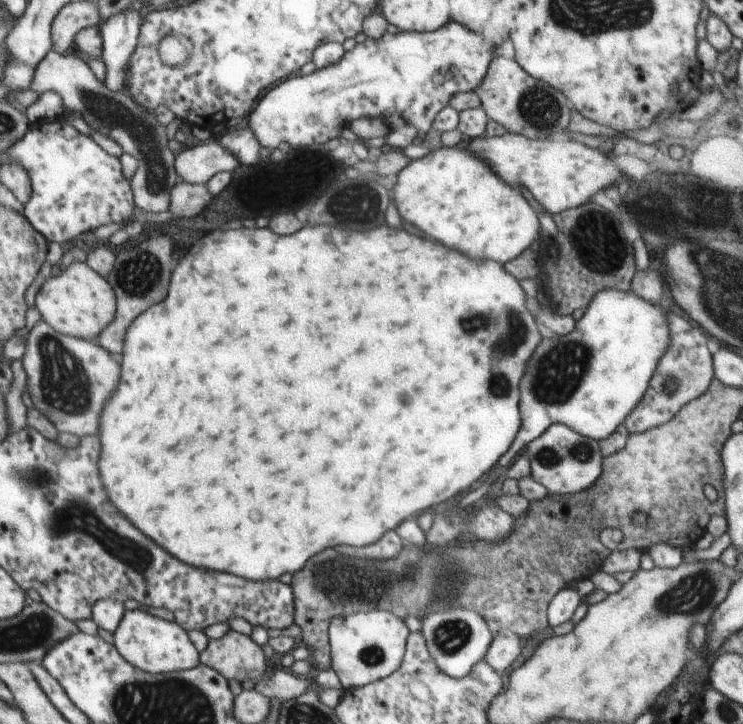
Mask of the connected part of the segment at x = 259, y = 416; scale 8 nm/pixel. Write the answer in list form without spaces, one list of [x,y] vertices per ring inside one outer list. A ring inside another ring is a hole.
[[[306,226],[300,232],[292,236],[278,236],[268,228],[242,228],[242,230],[214,230],[200,238],[192,252],[182,260],[178,266],[170,296],[162,304],[154,306],[146,314],[142,314],[128,331],[126,338],[126,354],[124,354],[124,364],[122,364],[122,382],[114,396],[108,400],[104,414],[102,414],[102,444],[104,444],[104,454],[100,461],[102,478],[110,500],[118,506],[128,520],[132,520],[134,526],[138,526],[142,532],[146,532],[152,540],[156,540],[162,548],[166,548],[172,556],[180,558],[182,562],[194,566],[194,568],[204,568],[204,570],[216,570],[216,572],[230,572],[234,576],[246,578],[246,580],[278,580],[282,574],[293,574],[302,570],[308,558],[314,554],[330,548],[330,546],[366,546],[376,540],[386,530],[394,530],[400,522],[404,522],[410,516],[416,516],[418,512],[436,506],[440,502],[446,502],[454,498],[458,492],[466,491],[466,488],[478,488],[482,480],[495,473],[502,460],[506,460],[506,454],[510,447],[514,446],[516,434],[521,431],[520,424],[520,390],[518,384],[524,376],[526,362],[530,360],[532,350],[540,344],[540,332],[536,326],[536,320],[532,318],[530,310],[526,308],[524,302],[524,288],[518,288],[518,282],[504,270],[502,264],[494,260],[484,260],[484,262],[474,262],[472,258],[468,260],[466,256],[444,248],[442,244],[436,244],[428,238],[418,238],[408,234],[406,230],[392,230],[388,226],[378,226],[368,232],[360,230],[344,230],[344,228],[334,228],[334,226]]]

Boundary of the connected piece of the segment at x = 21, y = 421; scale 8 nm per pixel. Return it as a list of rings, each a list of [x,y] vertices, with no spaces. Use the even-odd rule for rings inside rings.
[[[20,360],[20,368],[15,369],[15,382],[9,392],[8,398],[8,416],[10,416],[10,426],[12,431],[21,431],[29,427],[29,410],[24,404],[24,391],[28,390],[28,370],[23,360]]]

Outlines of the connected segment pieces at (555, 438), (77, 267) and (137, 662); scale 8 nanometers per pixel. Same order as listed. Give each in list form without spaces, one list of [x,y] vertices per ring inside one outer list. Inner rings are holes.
[[[553,424],[525,448],[530,460],[531,477],[550,494],[576,495],[586,491],[604,474],[604,454],[599,441],[580,436],[564,424]]]
[[[87,262],[72,263],[58,276],[49,277],[34,298],[43,318],[54,328],[84,340],[98,342],[118,316],[119,300],[113,284]]]
[[[149,608],[126,610],[126,616],[115,632],[115,644],[134,666],[154,673],[172,673],[196,668],[198,650],[190,634],[177,621],[170,622],[149,611]]]

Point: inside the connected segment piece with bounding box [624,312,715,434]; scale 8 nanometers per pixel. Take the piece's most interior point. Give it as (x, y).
(686, 371)

